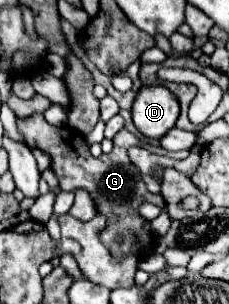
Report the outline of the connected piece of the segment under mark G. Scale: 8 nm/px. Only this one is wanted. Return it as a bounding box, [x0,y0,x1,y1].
[17,113,189,259]

